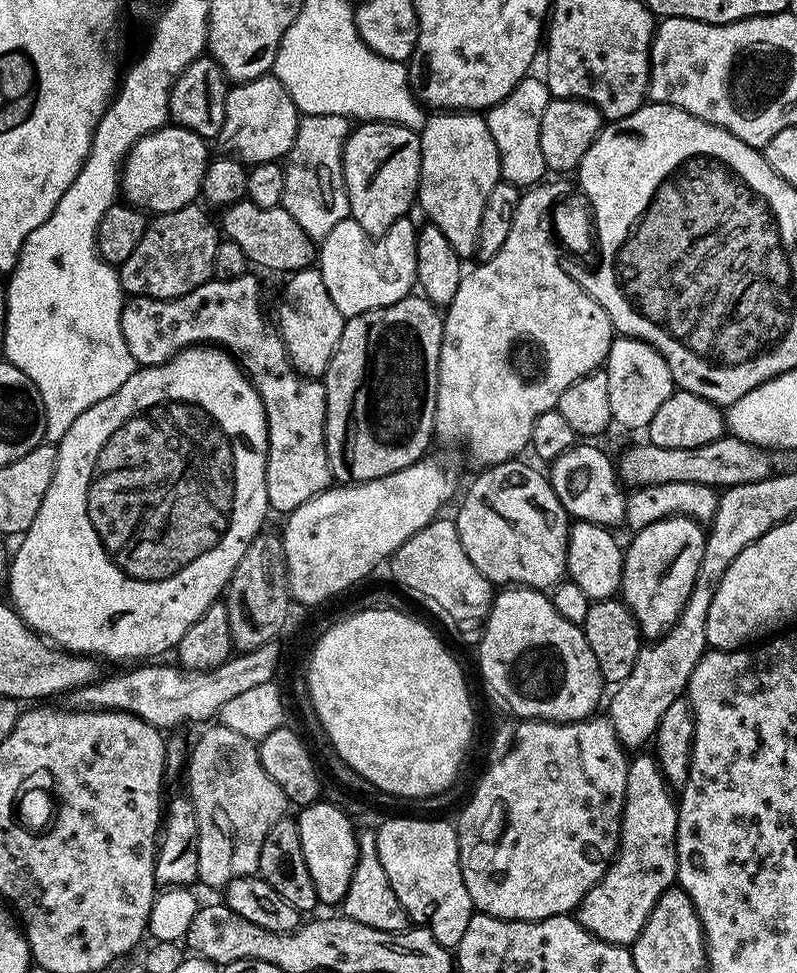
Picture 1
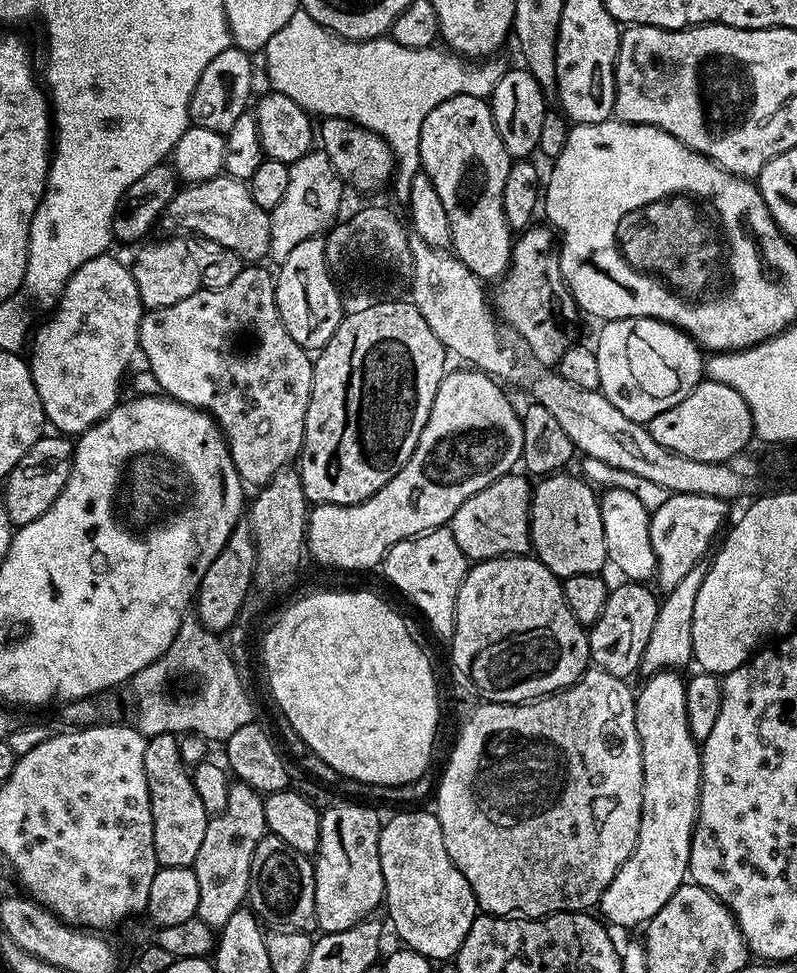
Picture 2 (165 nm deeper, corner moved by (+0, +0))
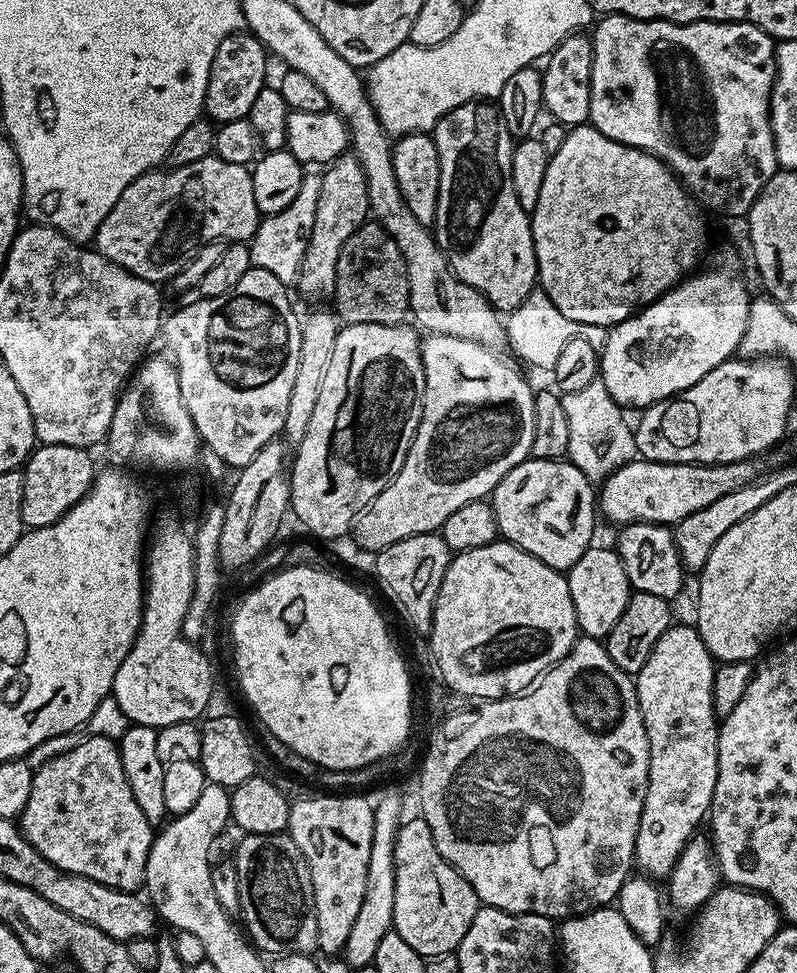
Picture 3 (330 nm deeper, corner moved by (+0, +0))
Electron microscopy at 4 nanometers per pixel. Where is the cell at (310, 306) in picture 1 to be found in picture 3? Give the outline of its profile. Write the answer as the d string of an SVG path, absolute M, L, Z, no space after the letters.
M345 154L332 161L323 169L320 181L322 182L322 194L318 194L318 214L314 218L314 230L310 234L308 253L304 255L304 265L300 267L301 277L298 281L298 288L301 288L308 296L320 296L327 288L329 291L335 285L338 254L342 246L346 246L346 238L350 238L350 234L359 230L370 216L366 194L366 174L355 155Z

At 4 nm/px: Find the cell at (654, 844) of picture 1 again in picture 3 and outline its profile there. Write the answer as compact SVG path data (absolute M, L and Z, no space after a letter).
M673 623L672 627L658 638L658 646L646 658L646 666L635 673L638 706L648 735L650 766L648 767L648 789L642 806L642 818L636 839L635 867L652 878L671 876L682 850L689 840L697 835L700 823L705 823L712 807L714 786L718 778L718 738L720 730L714 710L714 674L717 661L713 660L700 632L691 623Z

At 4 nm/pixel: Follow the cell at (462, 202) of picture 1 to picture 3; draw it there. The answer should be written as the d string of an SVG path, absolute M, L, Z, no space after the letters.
M492 102L463 104L436 123L430 133L438 146L440 185L438 186L438 214L434 225L436 243L440 245L448 264L466 286L474 286L501 314L509 314L537 287L536 251L532 237L530 213L514 194L514 178L510 170L514 137L504 125L500 109Z

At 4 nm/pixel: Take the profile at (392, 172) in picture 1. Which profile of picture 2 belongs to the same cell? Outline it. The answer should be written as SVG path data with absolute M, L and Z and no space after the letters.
M323 117L318 124L318 144L345 185L353 184L360 192L376 192L393 179L396 159L392 156L392 147L382 136L363 128L355 120Z

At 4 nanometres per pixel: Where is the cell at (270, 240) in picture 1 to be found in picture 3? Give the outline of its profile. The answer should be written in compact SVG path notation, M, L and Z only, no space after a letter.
M213 154L198 162L172 168L168 173L153 170L134 178L134 182L122 190L122 198L114 202L114 210L110 210L102 226L98 226L94 248L130 274L160 286L163 280L164 283L171 281L180 273L205 244L251 241L261 219L258 202L254 202L251 171L243 164L226 162Z

